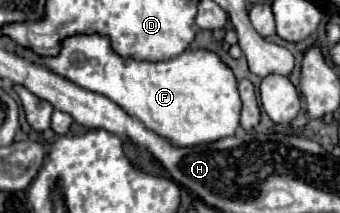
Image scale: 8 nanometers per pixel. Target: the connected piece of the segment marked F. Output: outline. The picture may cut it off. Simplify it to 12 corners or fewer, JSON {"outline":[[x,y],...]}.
{"outline":[[68,37],[54,73],[174,147],[234,135],[234,71],[208,49],[122,59]]}

